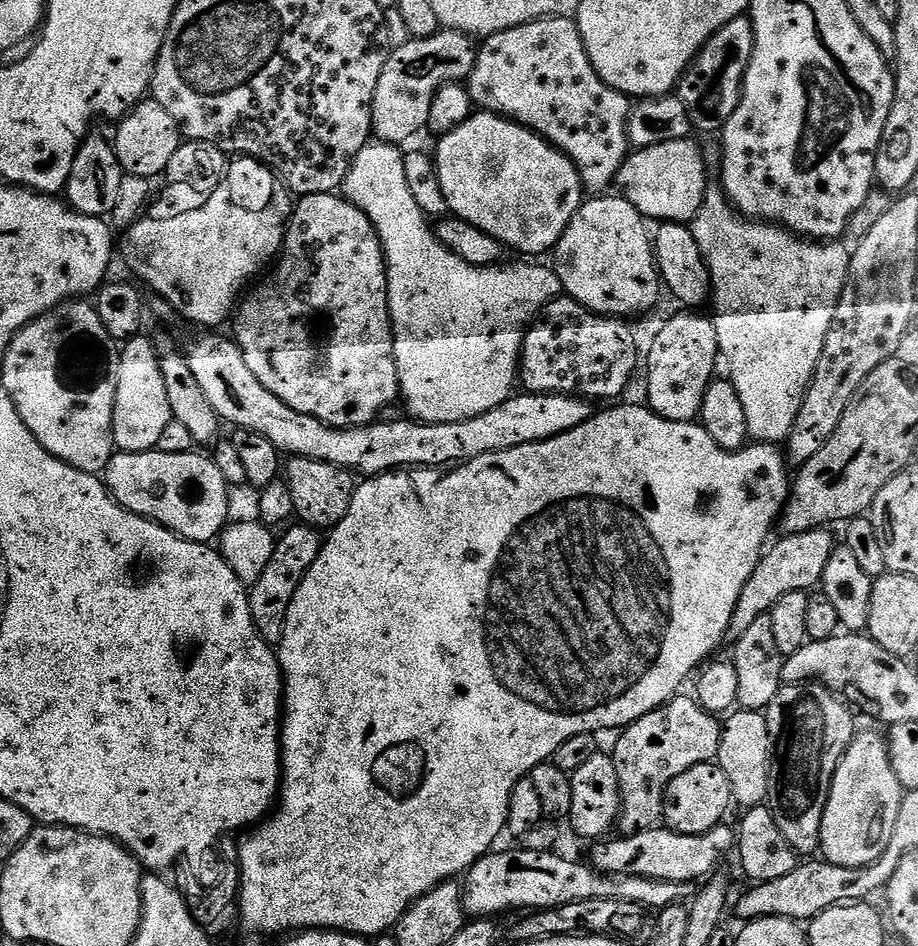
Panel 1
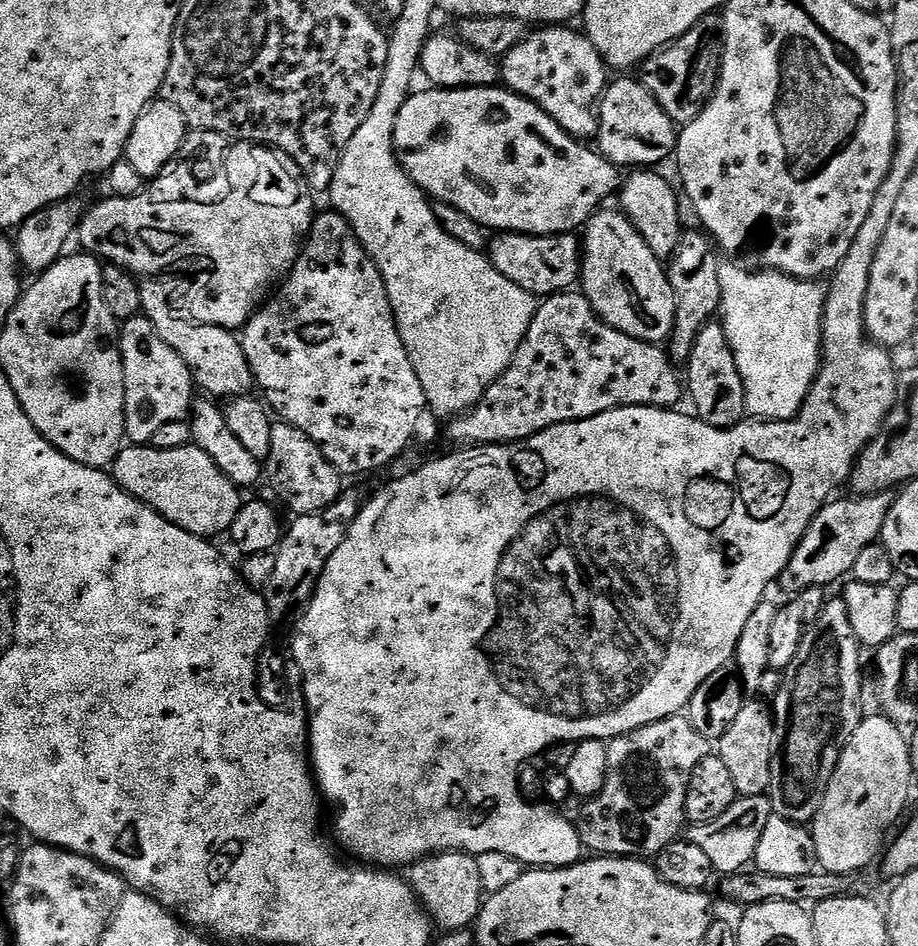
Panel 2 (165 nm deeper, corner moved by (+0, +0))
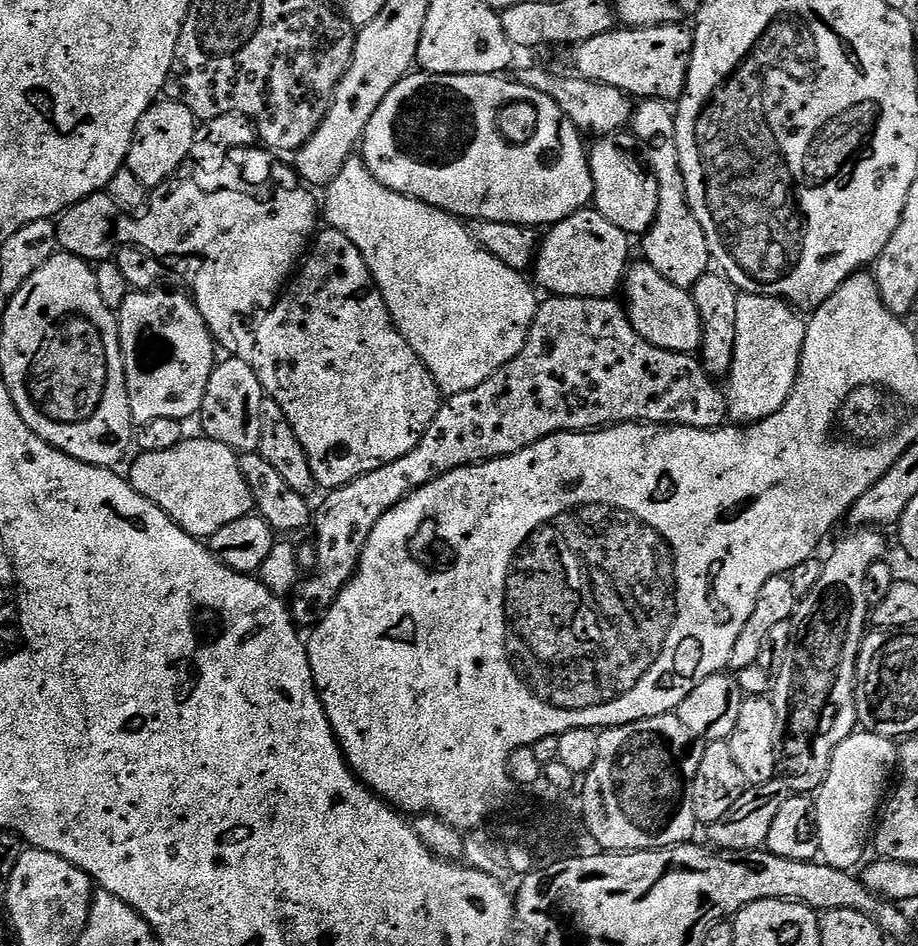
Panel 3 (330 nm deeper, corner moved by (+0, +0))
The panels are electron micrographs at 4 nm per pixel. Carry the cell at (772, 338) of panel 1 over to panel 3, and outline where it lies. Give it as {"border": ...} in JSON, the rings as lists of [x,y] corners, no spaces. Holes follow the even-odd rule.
{"border":[[[745,292],[738,298],[738,322],[736,323],[736,349],[732,371],[726,380],[728,420],[736,426],[759,424],[760,421],[778,414],[790,398],[796,385],[800,359],[806,338],[806,320],[791,304],[778,298],[759,296]]]}

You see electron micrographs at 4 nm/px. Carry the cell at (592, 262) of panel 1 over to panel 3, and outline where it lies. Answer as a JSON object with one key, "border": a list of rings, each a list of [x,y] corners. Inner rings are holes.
{"border":[[[647,262],[639,263],[629,267],[622,285],[623,295],[628,295],[626,311],[634,330],[638,330],[646,342],[662,350],[695,353],[702,342],[704,324],[698,318],[698,306],[694,306],[691,291],[674,286],[674,282],[666,282],[666,278]]]}

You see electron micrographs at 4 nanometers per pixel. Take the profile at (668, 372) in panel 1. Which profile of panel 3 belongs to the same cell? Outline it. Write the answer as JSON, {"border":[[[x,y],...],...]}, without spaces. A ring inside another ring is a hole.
{"border":[[[662,100],[639,101],[632,114],[630,132],[636,137],[639,151],[646,157],[646,163],[658,182],[658,214],[650,230],[642,237],[643,259],[654,266],[666,282],[674,282],[674,286],[690,290],[713,267],[714,261],[706,234],[702,226],[698,226],[698,218],[694,218],[688,205],[686,182],[682,178],[678,158],[676,113]]]}

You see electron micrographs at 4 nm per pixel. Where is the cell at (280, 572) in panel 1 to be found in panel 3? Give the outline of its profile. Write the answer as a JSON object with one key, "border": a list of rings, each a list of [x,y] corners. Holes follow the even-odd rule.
{"border":[[[552,296],[548,301],[541,303],[536,309],[536,317],[532,323],[530,334],[526,338],[526,346],[517,356],[513,358],[506,366],[502,366],[490,378],[486,378],[486,382],[482,382],[482,386],[474,386],[474,390],[466,390],[457,396],[449,396],[441,403],[438,414],[434,418],[434,422],[430,422],[430,426],[424,432],[424,436],[418,442],[418,446],[414,450],[410,450],[410,454],[402,454],[402,458],[391,460],[386,466],[382,466],[378,470],[374,470],[370,474],[360,476],[354,482],[350,482],[341,488],[333,488],[327,493],[328,496],[321,502],[320,508],[314,512],[314,529],[316,528],[316,560],[320,565],[316,568],[316,573],[312,577],[301,579],[296,586],[296,591],[290,597],[290,611],[292,614],[292,623],[304,630],[311,630],[323,620],[325,614],[330,610],[330,606],[334,606],[334,602],[338,598],[338,594],[347,584],[352,581],[352,576],[356,572],[356,567],[360,565],[360,559],[364,553],[366,542],[370,538],[370,534],[374,530],[374,526],[378,526],[378,518],[382,518],[382,514],[386,514],[394,506],[398,506],[398,502],[402,502],[414,490],[418,490],[422,486],[429,484],[431,480],[437,480],[442,474],[450,474],[459,468],[465,468],[471,464],[484,464],[488,460],[497,460],[503,456],[510,454],[518,454],[518,450],[526,450],[526,446],[534,446],[534,442],[538,442],[542,438],[546,438],[555,432],[595,432],[602,428],[607,428],[613,424],[667,424],[678,428],[723,428],[728,420],[728,397],[725,389],[720,388],[717,381],[710,373],[704,369],[703,364],[695,355],[686,352],[671,352],[670,350],[662,350],[658,346],[654,346],[650,342],[646,342],[646,338],[642,338],[642,334],[638,334],[638,330],[634,330],[634,326],[630,322],[628,313],[623,303],[619,304],[619,299],[599,300],[598,298],[570,298],[569,296]]]}

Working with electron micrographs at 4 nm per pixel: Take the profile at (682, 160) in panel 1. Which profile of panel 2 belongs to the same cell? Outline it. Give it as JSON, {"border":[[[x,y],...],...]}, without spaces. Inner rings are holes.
{"border":[[[432,86],[427,90],[429,92],[413,91],[394,122],[392,148],[396,151],[396,161],[400,163],[404,173],[433,201],[454,205],[458,210],[462,210],[462,214],[470,214],[474,222],[483,224],[485,229],[496,232],[524,232],[527,236],[553,236],[559,232],[575,233],[583,229],[593,212],[607,201],[604,199],[612,191],[613,195],[621,187],[621,169],[617,165],[612,164],[605,156],[601,156],[595,147],[575,140],[566,130],[562,130],[562,126],[558,126],[558,122],[554,122],[554,118],[550,118],[550,114],[546,114],[538,105],[518,95],[517,92],[510,92],[503,86],[491,88],[437,88]]]}

